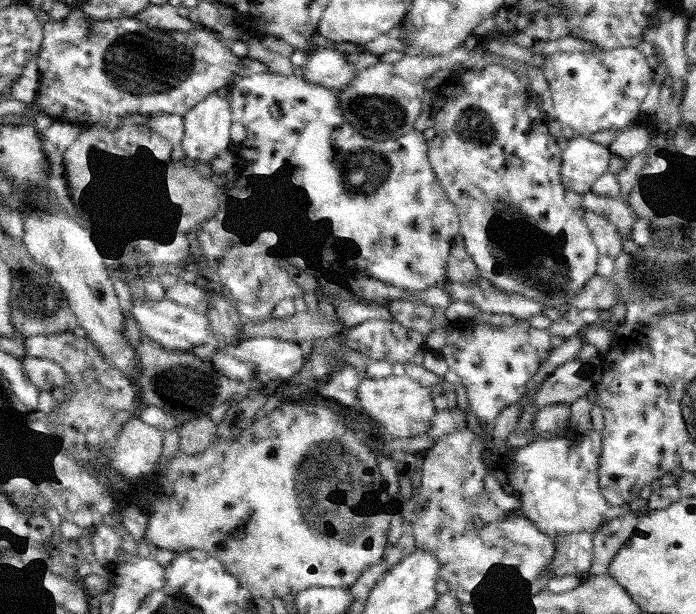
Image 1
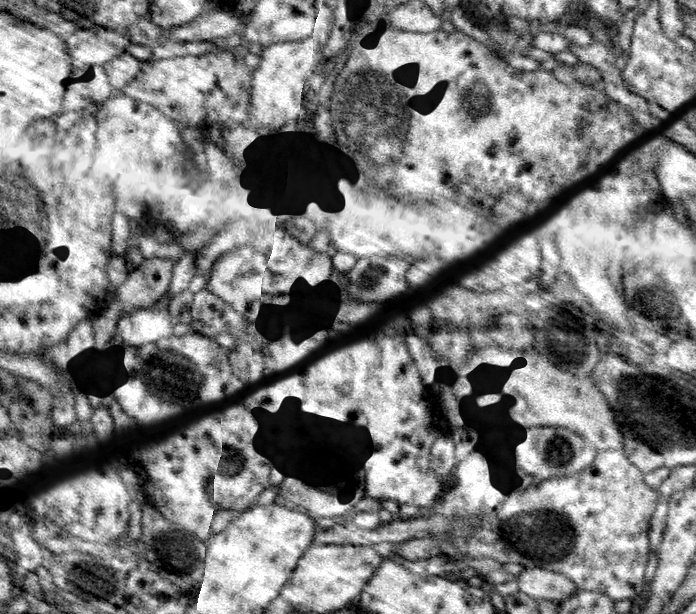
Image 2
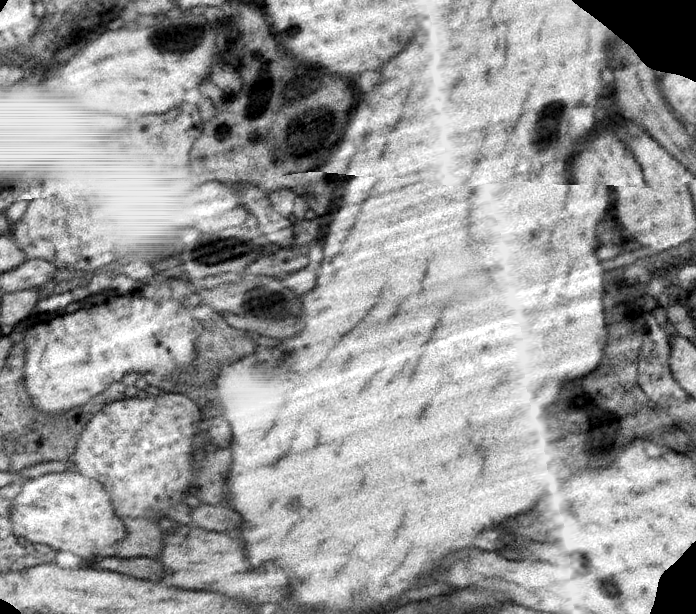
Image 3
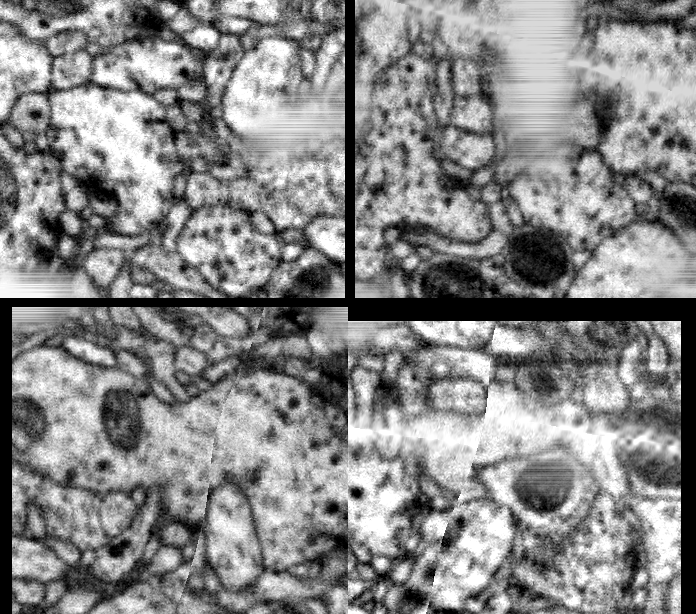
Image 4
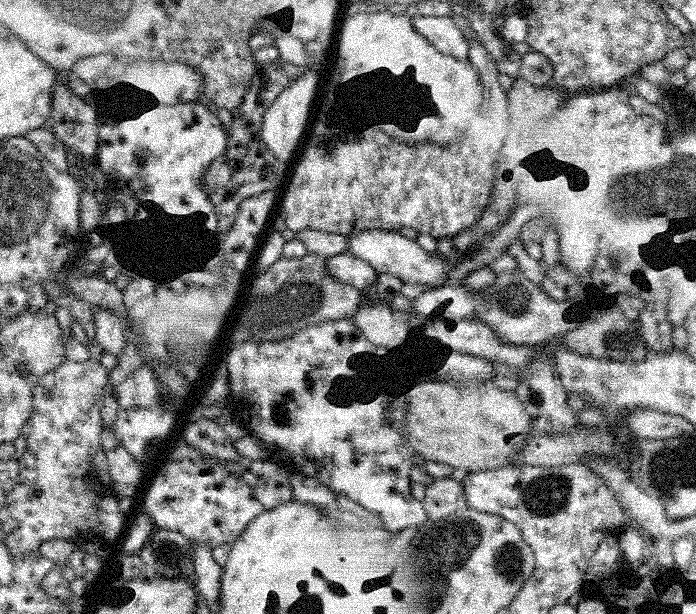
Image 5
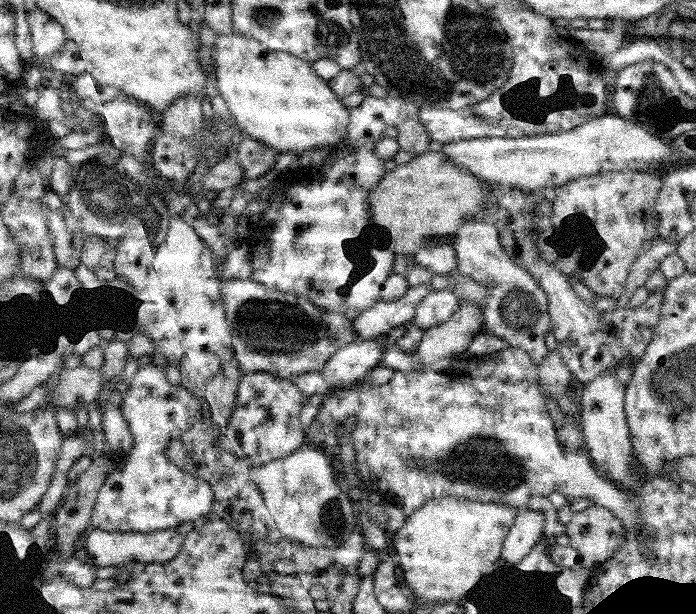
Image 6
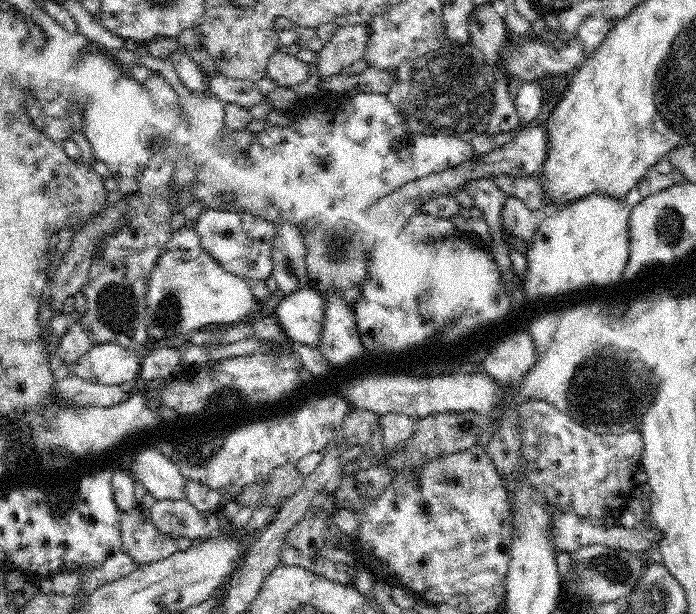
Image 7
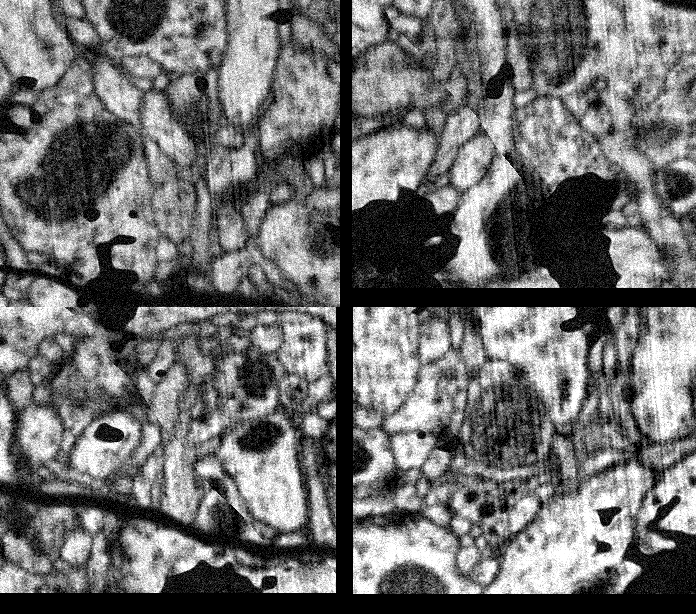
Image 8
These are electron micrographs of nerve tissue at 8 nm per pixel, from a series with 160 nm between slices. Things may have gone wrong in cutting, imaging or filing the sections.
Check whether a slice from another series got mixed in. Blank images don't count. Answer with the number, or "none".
3

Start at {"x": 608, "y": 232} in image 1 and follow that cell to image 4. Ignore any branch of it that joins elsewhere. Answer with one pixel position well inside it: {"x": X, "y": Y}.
{"x": 466, "y": 78}

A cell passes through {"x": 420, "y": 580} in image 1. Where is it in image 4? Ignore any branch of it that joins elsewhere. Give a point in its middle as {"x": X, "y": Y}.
{"x": 262, "y": 97}

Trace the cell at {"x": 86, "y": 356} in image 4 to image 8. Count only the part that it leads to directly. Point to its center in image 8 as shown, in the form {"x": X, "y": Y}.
{"x": 158, "y": 122}

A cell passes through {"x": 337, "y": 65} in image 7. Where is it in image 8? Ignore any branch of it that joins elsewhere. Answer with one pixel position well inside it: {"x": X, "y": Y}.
{"x": 435, "y": 340}

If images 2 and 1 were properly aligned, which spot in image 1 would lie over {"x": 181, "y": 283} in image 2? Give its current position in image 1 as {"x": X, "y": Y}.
{"x": 541, "y": 366}

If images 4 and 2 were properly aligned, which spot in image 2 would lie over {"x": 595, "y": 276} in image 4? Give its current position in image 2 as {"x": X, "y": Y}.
{"x": 240, "y": 541}

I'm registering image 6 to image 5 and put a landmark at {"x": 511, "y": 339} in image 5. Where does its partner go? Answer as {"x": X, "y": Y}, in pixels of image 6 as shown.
{"x": 513, "y": 274}

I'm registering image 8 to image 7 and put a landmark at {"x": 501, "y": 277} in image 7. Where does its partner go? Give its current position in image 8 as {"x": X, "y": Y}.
{"x": 679, "y": 433}

